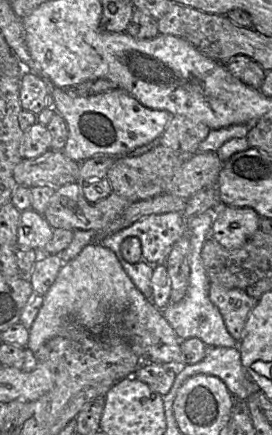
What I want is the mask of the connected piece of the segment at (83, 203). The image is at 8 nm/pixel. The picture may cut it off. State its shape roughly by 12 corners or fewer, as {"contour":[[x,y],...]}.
{"contour":[[80,182],[56,188],[43,216],[53,229],[101,231],[131,202],[90,203]]}

